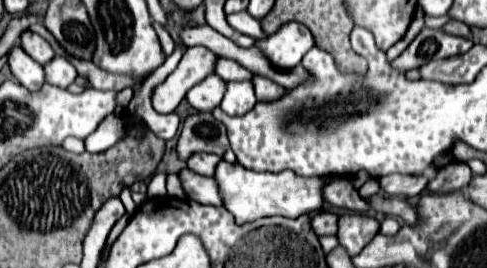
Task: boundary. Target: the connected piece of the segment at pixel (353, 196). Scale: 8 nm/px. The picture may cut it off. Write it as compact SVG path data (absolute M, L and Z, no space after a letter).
M336 179L336 181L328 183L328 185L324 185L322 197L332 207L346 207L346 209L358 211L358 213L366 213L368 211L368 205L360 199L360 195L352 187L350 179L344 179L344 181L338 181Z

